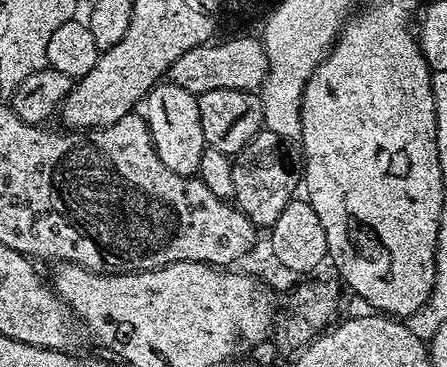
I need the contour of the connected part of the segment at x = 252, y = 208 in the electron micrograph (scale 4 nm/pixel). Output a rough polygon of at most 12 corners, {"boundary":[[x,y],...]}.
{"boundary":[[261,129],[234,156],[232,199],[271,229],[301,186],[289,140]]}

